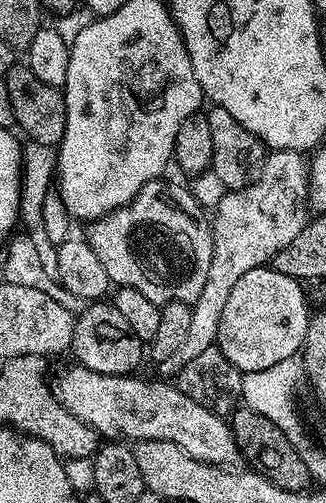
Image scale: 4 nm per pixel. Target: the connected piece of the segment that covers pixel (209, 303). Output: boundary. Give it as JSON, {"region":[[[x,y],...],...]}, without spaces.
{"region":[[[271,150],[264,157],[254,180],[248,181],[245,188],[223,195],[213,210],[211,279],[191,306],[189,336],[185,344],[181,344],[177,355],[180,363],[193,360],[193,356],[205,352],[205,348],[216,345],[221,328],[221,312],[225,312],[233,284],[237,284],[245,272],[253,272],[253,268],[268,265],[277,252],[285,248],[285,244],[290,244],[297,237],[297,232],[307,227],[308,221],[309,162],[297,150]]]}

